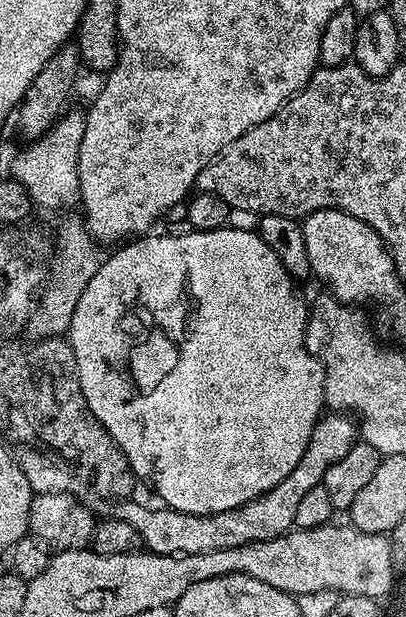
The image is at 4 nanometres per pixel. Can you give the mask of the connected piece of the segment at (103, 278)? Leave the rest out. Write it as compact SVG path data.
M232 229L192 230L187 232L188 234L156 234L157 232L152 232L147 236L125 241L123 245L116 248L121 248L121 250L114 251L109 258L107 255L101 261L98 272L94 272L94 276L90 276L90 284L86 284L86 289L83 290L82 297L78 300L78 308L74 308L74 320L70 320L70 328L66 335L66 341L72 345L72 351L74 352L76 375L80 381L82 396L86 396L86 404L90 408L90 412L94 412L94 416L102 424L102 428L106 428L106 432L110 432L110 436L126 456L126 460L137 479L141 483L149 482L156 489L157 496L164 501L161 503L167 509L177 510L183 514L217 514L218 512L226 512L230 508L238 508L242 504L270 492L270 488L274 488L274 484L282 484L282 480L286 480L286 476L290 476L290 471L298 465L298 460L302 460L302 452L306 452L306 448L310 444L310 436L314 432L314 428L320 423L321 417L326 410L324 405L324 363L317 355L312 353L309 343L306 341L306 335L310 330L309 303L308 306L304 303L303 296L296 291L297 283L286 272L282 260L278 260L278 256L274 256L274 251L271 250L270 244L266 244L266 240L262 240L255 229Z

